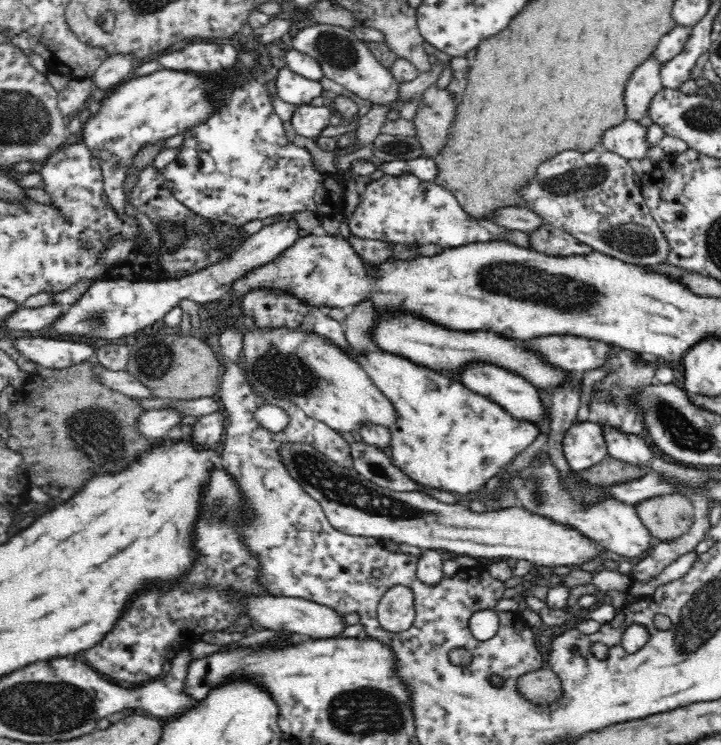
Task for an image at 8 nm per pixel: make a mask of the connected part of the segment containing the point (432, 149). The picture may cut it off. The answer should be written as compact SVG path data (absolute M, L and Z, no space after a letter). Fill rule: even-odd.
M435 86L423 92L423 104L413 120L417 132L417 156L434 159L446 146L458 101L458 96L452 98L446 89L439 90Z

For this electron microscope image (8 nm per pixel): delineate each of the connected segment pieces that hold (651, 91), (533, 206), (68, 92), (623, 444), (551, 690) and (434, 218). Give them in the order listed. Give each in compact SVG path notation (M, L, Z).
M654 54L648 61L638 65L625 84L623 103L625 106L625 118L638 122L646 116L648 105L652 95L655 95L662 87L660 76L661 66L654 60Z
M592 148L583 153L576 149L566 149L565 151L556 154L556 156L550 157L548 160L544 160L542 164L538 164L535 174L536 176L533 176L532 180L524 183L521 187L518 187L518 197L520 197L521 202L524 202L524 206L528 210L535 212L545 222L549 222L558 228L563 228L564 231L571 233L578 242L586 244L586 246L592 248L593 252L599 252L600 254L617 258L626 264L650 266L667 262L666 255L668 254L669 244L666 242L666 239L664 238L662 231L659 229L657 222L654 220L654 217L650 214L640 188L634 184L635 172L625 158L603 149Z
M92 77L71 78L57 94L60 113L64 116L75 114L91 95L96 95Z
M602 424L602 433L607 446L607 452L614 459L634 464L635 466L648 466L652 450L648 441L639 435L623 432L610 424Z
M550 667L528 672L516 681L517 691L530 703L551 705L561 694L561 682Z
M413 174L383 175L380 179L368 183L350 219L352 235L370 240L381 240L392 244L440 244L452 248L475 242L501 240L499 237L508 230L486 221L470 216L448 190L433 181L425 181Z

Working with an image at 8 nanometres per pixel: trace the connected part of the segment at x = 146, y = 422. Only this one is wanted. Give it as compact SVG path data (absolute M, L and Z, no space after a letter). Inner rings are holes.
M172 409L144 411L138 422L136 422L136 431L140 437L150 440L165 440L168 431L176 425L180 425L181 417Z

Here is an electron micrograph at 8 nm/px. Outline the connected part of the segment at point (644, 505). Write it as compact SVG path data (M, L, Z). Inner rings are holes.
M664 493L633 504L648 533L660 542L686 534L694 522L693 504L678 493Z

